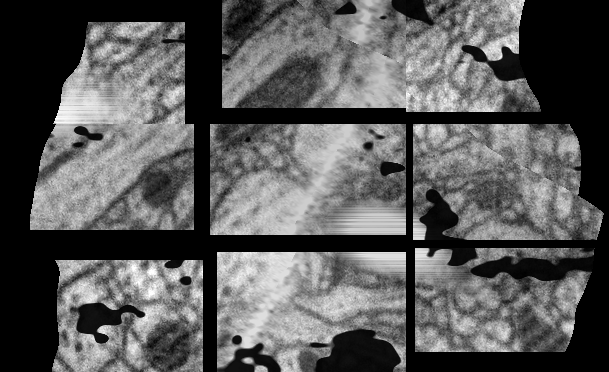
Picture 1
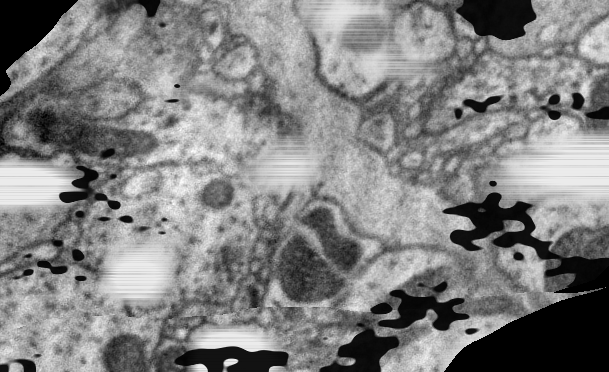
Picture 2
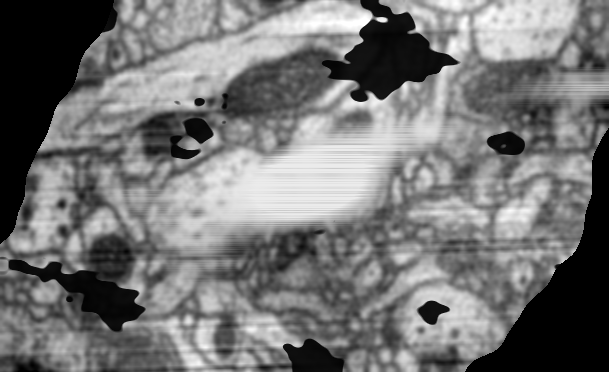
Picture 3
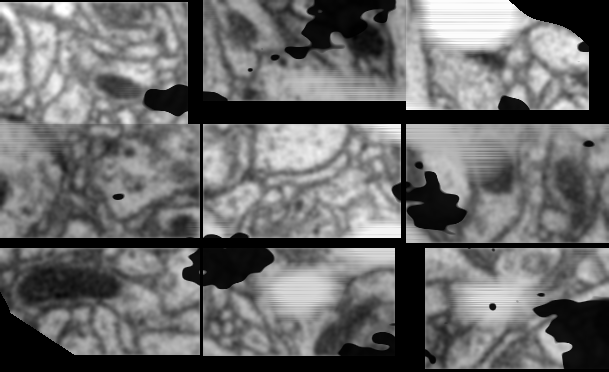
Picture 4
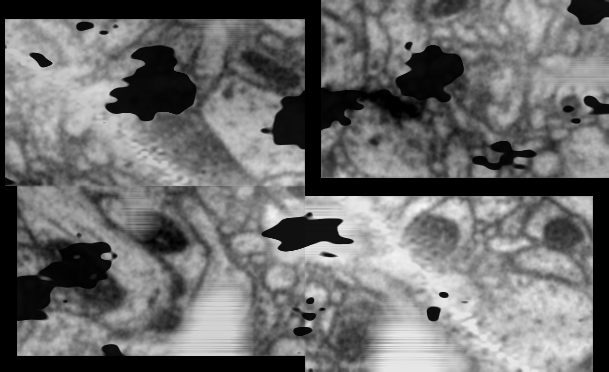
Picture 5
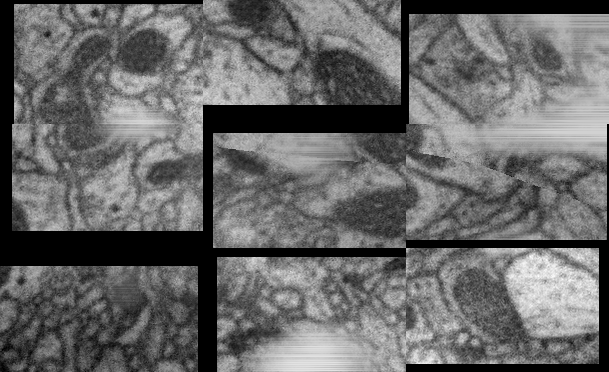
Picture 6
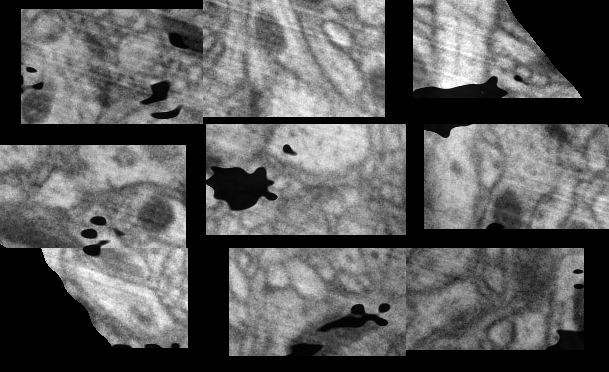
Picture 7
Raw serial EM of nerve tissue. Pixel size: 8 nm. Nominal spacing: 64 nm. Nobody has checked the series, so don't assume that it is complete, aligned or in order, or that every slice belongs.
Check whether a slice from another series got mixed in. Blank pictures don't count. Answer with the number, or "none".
2

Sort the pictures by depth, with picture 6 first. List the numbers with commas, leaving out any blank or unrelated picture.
6, 3, 1, 5, 4, 7

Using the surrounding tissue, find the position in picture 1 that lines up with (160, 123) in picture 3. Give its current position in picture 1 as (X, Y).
(149, 174)

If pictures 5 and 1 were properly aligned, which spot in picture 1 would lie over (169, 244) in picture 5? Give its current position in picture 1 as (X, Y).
(256, 11)

